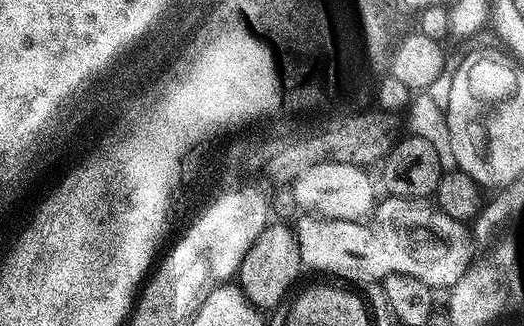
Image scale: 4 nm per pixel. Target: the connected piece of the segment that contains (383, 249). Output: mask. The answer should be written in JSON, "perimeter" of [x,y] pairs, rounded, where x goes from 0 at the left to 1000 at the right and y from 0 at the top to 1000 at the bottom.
{"perimeter":[[[729,604],[708,666],[695,681],[616,669],[595,650],[582,650],[573,663],[576,669],[567,681],[567,706],[563,693],[563,764],[574,785],[576,819],[592,816],[597,828],[622,828],[624,837],[643,850],[637,856],[656,859],[660,868],[674,862],[725,868],[748,840],[775,840],[792,847],[792,859],[807,859],[815,883],[836,883],[834,877],[861,883],[887,847],[897,813],[891,779],[895,748],[899,752],[899,718],[889,684],[868,678],[824,617],[807,607]]]}

